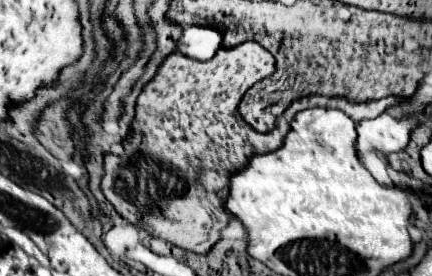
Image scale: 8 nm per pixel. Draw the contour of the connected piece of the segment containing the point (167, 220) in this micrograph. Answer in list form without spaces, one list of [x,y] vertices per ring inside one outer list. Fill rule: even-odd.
[[[255,41],[241,43],[235,49],[221,47],[215,53],[215,57],[209,61],[189,59],[181,53],[167,55],[165,61],[159,65],[155,77],[143,87],[141,95],[137,97],[137,121],[133,121],[133,133],[129,133],[129,137],[125,139],[125,143],[133,147],[135,165],[119,165],[119,175],[103,175],[103,179],[101,179],[101,191],[107,197],[107,201],[115,207],[115,211],[123,219],[127,219],[129,223],[149,231],[153,237],[165,239],[185,251],[207,253],[213,247],[213,243],[217,243],[219,229],[223,229],[231,221],[231,215],[223,209],[225,197],[229,193],[229,175],[233,171],[245,167],[249,157],[253,157],[257,153],[269,153],[269,151],[279,149],[283,145],[287,131],[289,131],[289,123],[293,121],[293,117],[299,111],[311,109],[311,107],[333,107],[333,109],[341,109],[347,115],[351,115],[353,121],[361,121],[361,119],[373,119],[373,117],[381,115],[389,105],[395,105],[401,101],[399,97],[387,97],[387,99],[377,99],[377,101],[353,103],[343,97],[307,95],[299,101],[293,101],[293,105],[289,109],[285,109],[285,113],[277,119],[277,127],[273,131],[257,133],[253,127],[249,127],[239,117],[237,105],[239,105],[243,93],[253,83],[257,83],[263,77],[269,77],[273,71],[275,71],[275,57]],[[137,149],[153,149],[153,153],[149,153],[149,157],[161,157],[161,161],[169,161],[169,165],[173,165],[173,169],[177,169],[177,173],[181,173],[181,181],[185,181],[185,193],[181,193],[181,197],[165,197],[165,181],[153,181],[153,177],[141,177],[141,173],[137,173],[137,157],[141,157],[141,153],[137,153]],[[195,159],[201,165],[197,179],[195,179]]]

